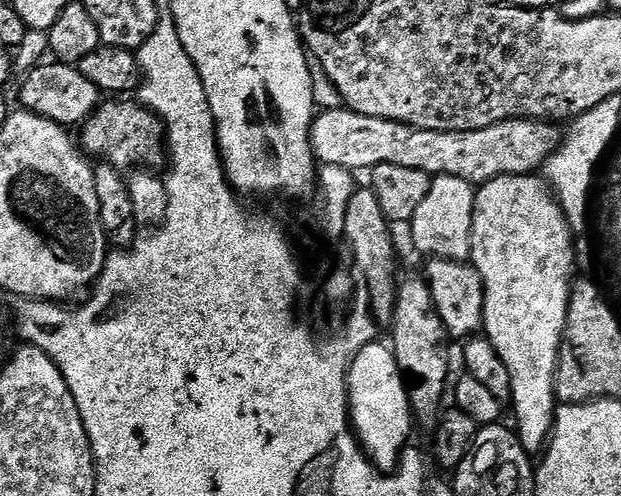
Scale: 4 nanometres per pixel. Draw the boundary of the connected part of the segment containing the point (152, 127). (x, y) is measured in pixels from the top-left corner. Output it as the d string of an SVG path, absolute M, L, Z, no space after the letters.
M108 98L84 121L79 129L78 144L89 157L121 170L135 170L151 165L151 160L162 156L162 125L153 112L143 104L123 104L123 99Z

